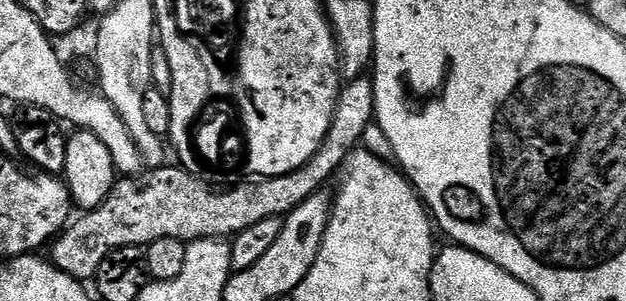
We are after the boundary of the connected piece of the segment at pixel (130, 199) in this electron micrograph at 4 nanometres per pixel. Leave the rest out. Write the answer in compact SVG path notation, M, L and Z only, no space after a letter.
M370 79L355 80L351 85L344 87L339 93L339 105L335 107L333 122L329 126L329 134L323 139L323 145L313 154L313 158L303 168L293 168L289 174L256 178L226 190L212 186L208 181L200 178L194 171L186 172L183 168L164 166L152 168L142 174L123 178L105 198L100 208L93 208L82 213L83 217L76 219L50 245L49 259L55 267L65 274L69 274L80 282L94 281L99 275L99 267L114 253L122 248L137 248L157 242L161 238L177 238L184 242L193 240L222 240L240 236L249 226L257 226L265 218L274 216L288 217L296 208L307 201L311 196L324 191L328 186L327 179L350 161L353 153L360 147L367 127L372 127L375 118L375 86Z

